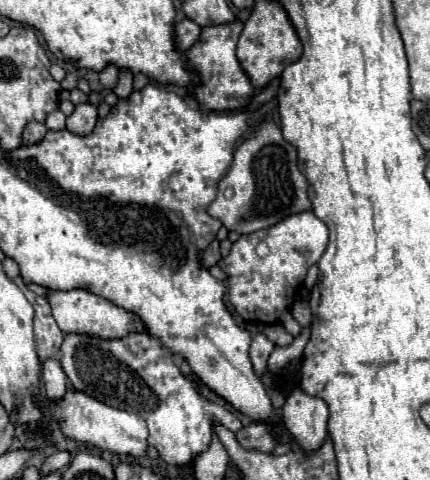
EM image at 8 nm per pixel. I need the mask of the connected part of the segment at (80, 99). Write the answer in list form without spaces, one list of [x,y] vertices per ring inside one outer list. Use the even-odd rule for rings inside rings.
[[[80,89],[60,91],[60,99],[70,99],[74,105],[80,105],[80,103],[88,103],[88,93],[82,93]]]

